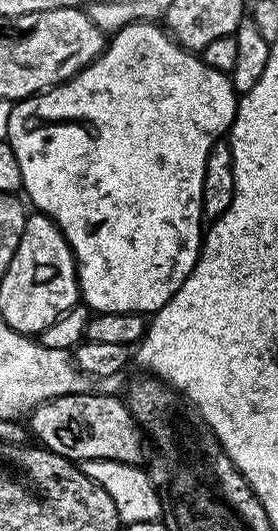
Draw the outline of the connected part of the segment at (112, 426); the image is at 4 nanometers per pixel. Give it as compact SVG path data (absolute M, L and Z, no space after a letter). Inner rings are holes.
M70 393L69 395L61 395L60 397L54 397L52 401L46 401L45 404L37 406L37 408L32 409L29 414L29 433L32 438L35 437L42 448L53 451L57 455L61 455L65 459L76 463L82 463L85 461L96 461L97 459L109 459L110 461L120 461L126 465L137 465L142 466L145 461L145 453L143 457L143 441L145 445L145 433L144 430L140 429L137 422L135 422L135 416L132 415L130 411L127 410L126 404L118 396L108 395L106 393Z

